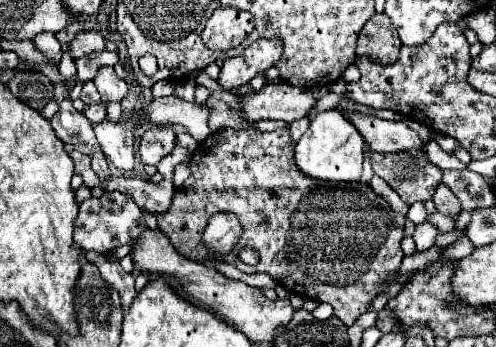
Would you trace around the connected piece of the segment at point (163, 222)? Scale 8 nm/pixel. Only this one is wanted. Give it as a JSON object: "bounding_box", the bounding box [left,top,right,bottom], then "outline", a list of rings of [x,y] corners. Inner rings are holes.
{"bounding_box":[157,129,405,327],"outline":[[[221,129],[211,133],[205,141],[201,141],[191,157],[191,173],[195,177],[195,185],[189,189],[177,189],[173,197],[173,205],[167,213],[157,215],[161,231],[173,239],[175,249],[187,259],[211,259],[211,251],[203,247],[203,227],[207,227],[207,219],[215,213],[227,211],[237,215],[243,235],[231,253],[221,257],[237,265],[245,273],[269,273],[279,285],[287,287],[287,291],[329,303],[333,307],[333,315],[343,321],[347,327],[353,321],[371,309],[371,301],[377,297],[379,287],[401,269],[401,239],[405,217],[391,211],[385,199],[377,197],[369,185],[363,183],[323,183],[317,179],[309,179],[299,173],[293,161],[293,139],[287,129],[279,129],[273,133],[259,129]],[[243,247],[253,247],[259,251],[261,261],[257,267],[245,267],[237,259],[237,251]]]}

